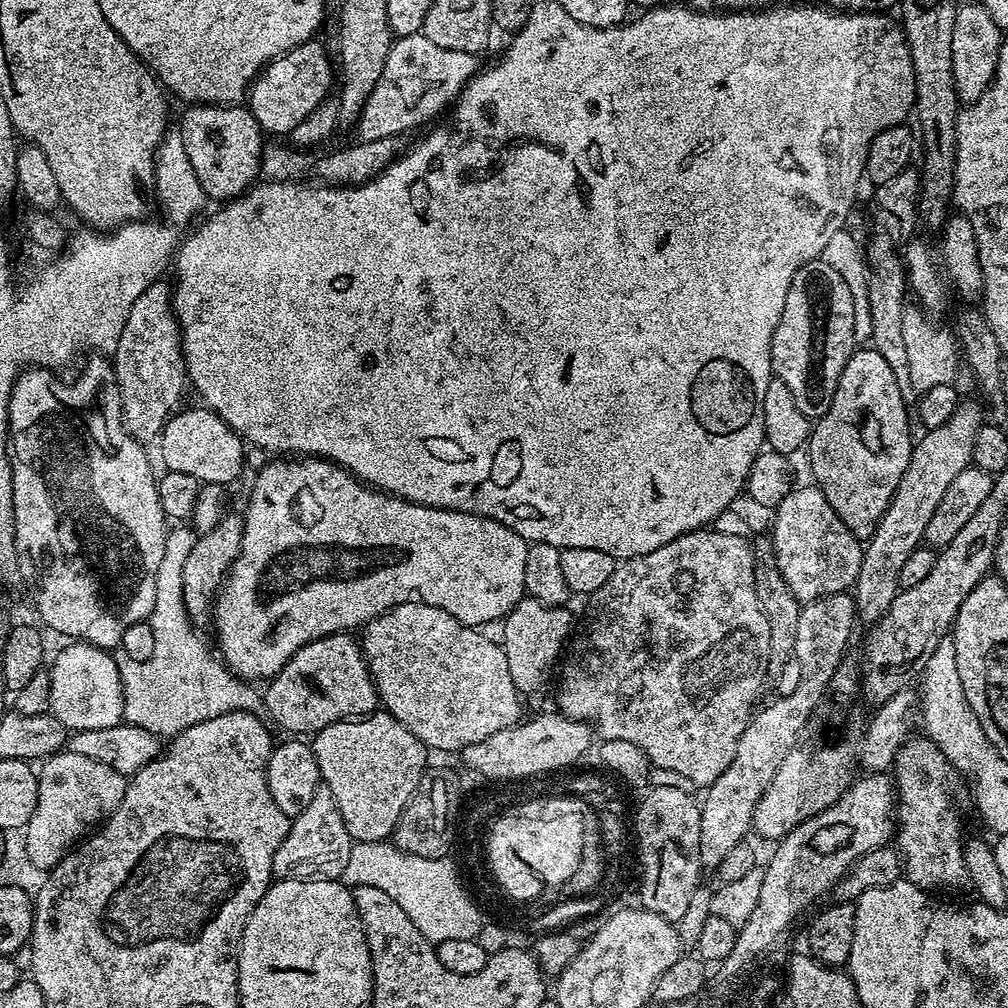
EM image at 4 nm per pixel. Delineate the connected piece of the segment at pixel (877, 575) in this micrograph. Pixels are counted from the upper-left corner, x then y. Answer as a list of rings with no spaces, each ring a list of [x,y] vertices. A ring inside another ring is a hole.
[[[968,398],[957,404],[954,414],[950,414],[942,426],[927,429],[923,433],[925,436],[913,443],[906,474],[902,474],[902,482],[898,482],[898,490],[886,514],[880,519],[876,533],[867,541],[854,585],[857,613],[861,617],[864,615],[868,622],[875,622],[887,613],[901,590],[898,574],[902,574],[906,558],[910,558],[914,549],[921,547],[924,531],[950,482],[972,464],[974,438],[978,438],[980,425],[986,420],[985,409],[980,409],[973,400]]]

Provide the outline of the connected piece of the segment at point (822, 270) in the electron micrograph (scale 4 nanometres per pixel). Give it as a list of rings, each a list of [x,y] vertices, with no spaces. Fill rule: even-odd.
[[[823,258],[802,265],[790,282],[786,306],[772,339],[772,371],[782,378],[794,394],[794,403],[810,421],[817,421],[830,410],[832,395],[836,393],[838,378],[846,362],[857,351],[854,338],[854,310],[856,303],[846,282]]]

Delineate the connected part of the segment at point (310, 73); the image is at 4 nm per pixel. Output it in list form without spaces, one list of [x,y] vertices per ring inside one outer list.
[[[313,38],[290,50],[285,56],[277,56],[259,76],[250,89],[250,111],[265,133],[284,132],[291,134],[294,126],[302,122],[319,104],[329,99],[332,88],[334,60]]]

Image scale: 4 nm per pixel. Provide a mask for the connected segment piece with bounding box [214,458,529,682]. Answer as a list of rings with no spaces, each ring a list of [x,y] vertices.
[[[276,458],[273,464],[268,464],[256,476],[256,485],[252,488],[252,497],[248,500],[248,509],[243,509],[242,515],[244,518],[244,537],[240,543],[240,553],[228,574],[224,577],[223,583],[220,585],[216,597],[214,599],[214,616],[216,612],[216,640],[220,643],[219,655],[222,657],[223,663],[226,665],[229,672],[233,676],[244,682],[257,682],[256,680],[264,680],[263,682],[271,681],[272,677],[277,676],[282,670],[282,666],[286,666],[286,662],[290,659],[298,649],[306,646],[310,642],[314,642],[323,636],[333,636],[336,632],[347,633],[349,630],[359,629],[361,626],[367,626],[381,616],[384,612],[390,611],[394,606],[410,602],[422,602],[430,606],[438,606],[442,610],[446,610],[446,614],[450,614],[458,622],[462,622],[466,626],[479,626],[486,622],[494,622],[495,620],[503,620],[508,615],[510,610],[514,610],[517,602],[525,599],[524,583],[526,582],[526,554],[528,553],[529,541],[524,540],[514,530],[510,530],[502,522],[491,520],[485,516],[478,516],[475,512],[455,512],[449,508],[431,508],[425,504],[415,504],[413,500],[404,500],[401,496],[393,496],[387,492],[382,492],[376,488],[369,486],[364,481],[357,479],[348,471],[347,468],[341,468],[340,465],[332,463],[331,460],[323,458]]]

